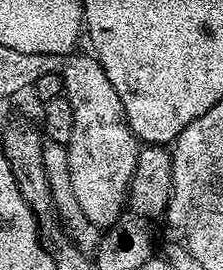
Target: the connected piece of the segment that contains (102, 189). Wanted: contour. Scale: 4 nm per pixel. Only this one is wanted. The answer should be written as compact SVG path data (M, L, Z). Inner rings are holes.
M80 53L76 61L70 59L64 96L74 110L74 135L65 148L78 214L94 227L109 229L123 218L132 173L138 164L140 140L128 125L120 93L112 89L108 73L104 73L93 54Z

